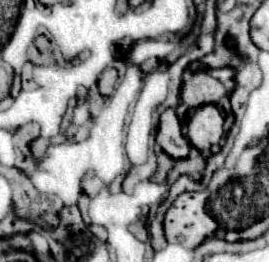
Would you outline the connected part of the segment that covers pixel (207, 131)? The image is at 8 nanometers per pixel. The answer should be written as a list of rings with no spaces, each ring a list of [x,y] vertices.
[[[216,105],[198,107],[188,123],[188,141],[204,155],[210,157],[220,151],[220,139],[224,135],[224,117]]]

